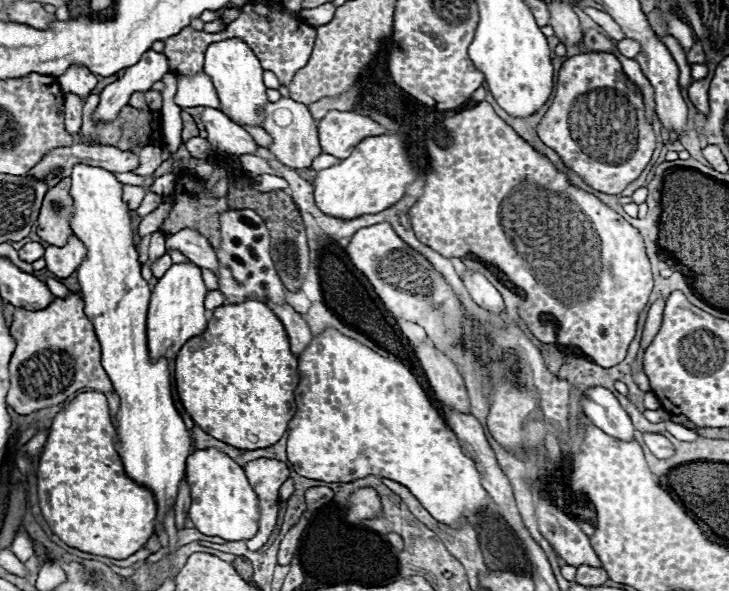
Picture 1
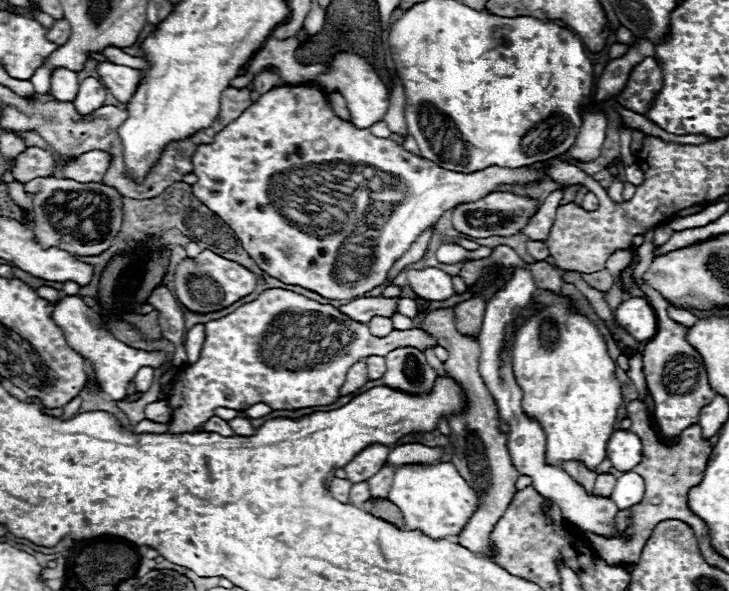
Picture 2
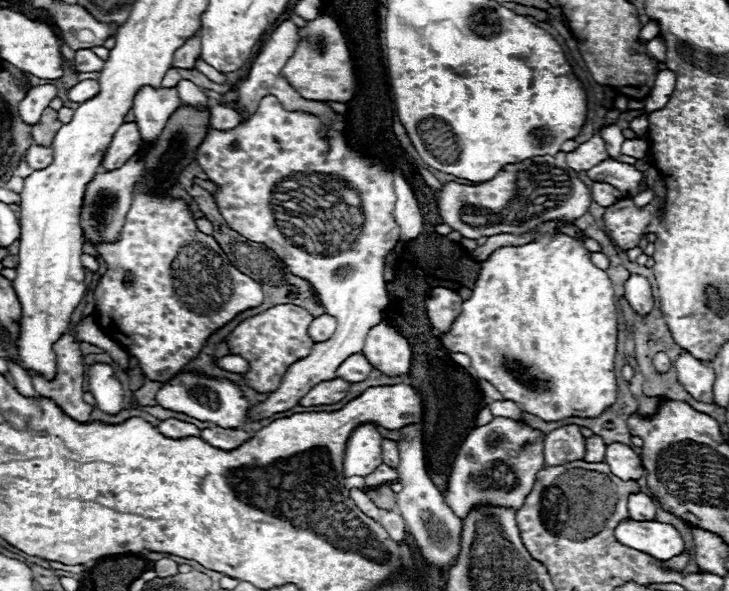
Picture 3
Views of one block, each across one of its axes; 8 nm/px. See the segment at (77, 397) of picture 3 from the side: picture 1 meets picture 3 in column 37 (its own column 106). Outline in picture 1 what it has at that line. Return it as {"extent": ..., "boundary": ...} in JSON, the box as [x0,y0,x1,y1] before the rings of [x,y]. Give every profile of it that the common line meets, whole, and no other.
{"extent":[8,292,112,414],"boundary":[[[70,292],[64,298],[54,298],[44,310],[14,310],[10,336],[16,342],[10,360],[10,390],[8,406],[18,414],[30,414],[40,408],[56,406],[80,388],[96,392],[110,392],[112,382],[100,364],[100,342],[96,338],[92,320],[84,314],[84,302]]]}

